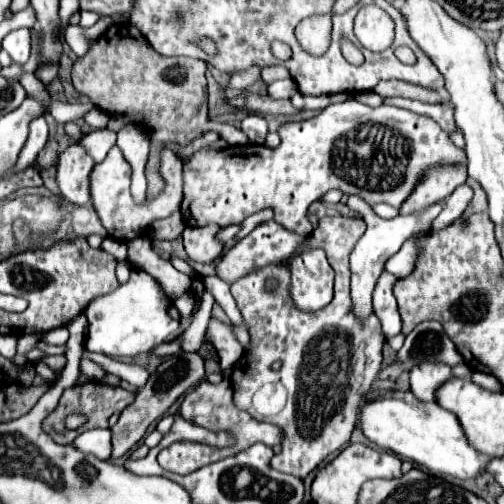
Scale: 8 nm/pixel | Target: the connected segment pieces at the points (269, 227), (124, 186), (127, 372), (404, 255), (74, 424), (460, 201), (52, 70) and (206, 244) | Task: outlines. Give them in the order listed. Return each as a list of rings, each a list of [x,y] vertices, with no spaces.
[[[274,220],[262,222],[256,226],[246,238],[236,242],[230,250],[226,250],[220,260],[216,260],[216,276],[224,280],[226,284],[232,284],[264,266],[270,264],[286,264],[290,268],[290,298],[296,304],[296,308],[304,312],[316,312],[330,304],[332,300],[332,284],[334,284],[334,270],[326,260],[326,254],[322,248],[302,248],[304,236],[280,226]]]
[[[118,146],[110,148],[104,162],[94,166],[94,170],[90,174],[92,204],[102,220],[102,226],[108,230],[108,236],[112,236],[116,240],[130,242],[130,240],[142,236],[156,220],[162,220],[180,208],[180,202],[182,202],[182,162],[176,156],[176,152],[172,152],[168,148],[160,152],[160,176],[164,178],[164,190],[156,198],[152,198],[152,200],[146,198],[144,202],[136,204],[132,198],[132,192],[130,192],[132,168],[126,162],[126,158],[122,156]]]
[[[82,350],[82,358],[88,358],[92,362],[98,362],[106,372],[112,372],[116,376],[120,376],[122,380],[126,380],[128,384],[136,386],[136,388],[142,388],[148,380],[148,370],[138,366],[138,364],[126,364],[126,362],[118,362],[114,358],[108,358],[104,354],[94,354],[94,352],[88,352],[88,350]]]
[[[422,234],[414,236],[410,242],[404,242],[402,250],[384,264],[384,270],[390,272],[390,274],[394,274],[396,278],[408,276],[408,274],[414,270],[414,260],[416,260],[416,252],[418,252],[418,250],[416,250],[416,240],[418,240],[420,236],[422,236]]]
[[[72,412],[72,414],[68,414],[68,416],[64,418],[64,424],[66,424],[68,430],[76,430],[76,428],[80,428],[80,426],[86,424],[86,414]]]
[[[468,184],[458,186],[458,188],[446,198],[446,207],[443,208],[440,218],[436,218],[436,224],[434,224],[432,228],[434,228],[434,230],[440,230],[440,228],[448,226],[450,222],[454,222],[456,218],[460,218],[472,197],[473,191]]]
[[[48,64],[35,72],[35,76],[44,84],[51,83],[58,76],[59,67]]]
[[[208,224],[202,228],[188,226],[184,230],[182,238],[186,240],[186,254],[192,262],[210,264],[222,254],[222,242],[216,240],[216,232],[218,232],[216,224]]]

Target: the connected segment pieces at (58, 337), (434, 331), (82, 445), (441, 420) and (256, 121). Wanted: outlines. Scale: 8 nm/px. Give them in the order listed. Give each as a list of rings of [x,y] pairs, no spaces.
[[[62,326],[62,328],[56,328],[56,330],[48,332],[42,340],[48,342],[48,344],[54,344],[54,346],[62,346],[62,344],[66,344],[66,340],[68,340],[68,330],[66,330],[64,326]]]
[[[434,320],[420,322],[408,336],[404,346],[398,350],[396,360],[380,370],[380,378],[396,380],[402,372],[410,372],[420,362],[442,362],[448,366],[462,364],[462,356],[454,342],[444,334],[442,324]]]
[[[86,430],[82,432],[74,442],[72,442],[80,452],[92,454],[100,460],[108,460],[110,458],[110,430]]]
[[[392,390],[376,398],[374,402],[362,404],[358,422],[370,442],[378,444],[380,448],[392,450],[402,458],[414,460],[430,472],[448,474],[458,480],[474,480],[486,470],[486,464],[490,462],[474,446],[470,446],[458,418],[452,412],[444,410],[438,404],[422,402],[410,392]]]
[[[248,114],[242,120],[242,132],[248,136],[252,144],[264,144],[266,134],[268,134],[268,122],[260,114]]]

